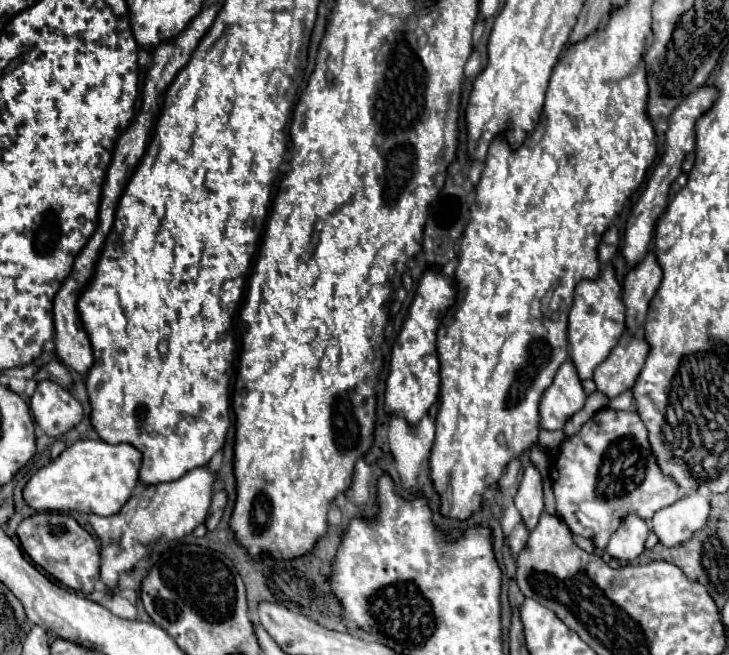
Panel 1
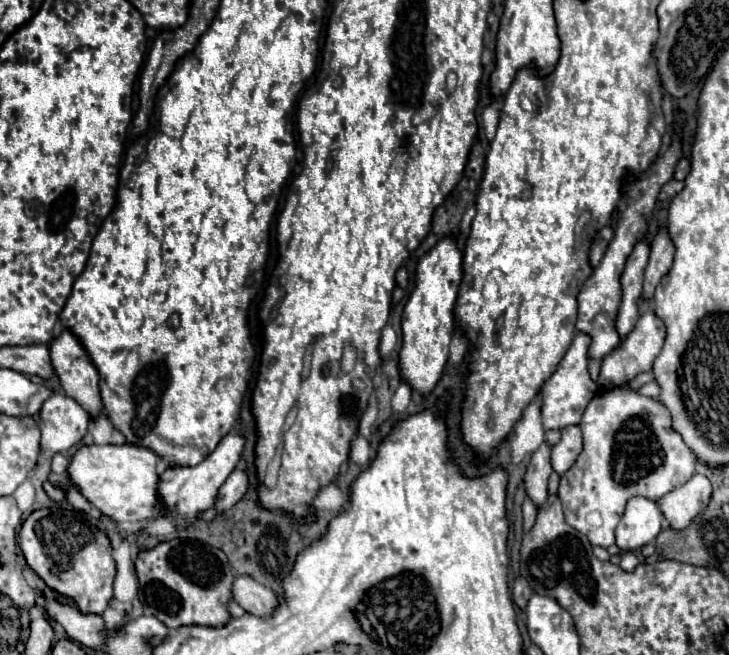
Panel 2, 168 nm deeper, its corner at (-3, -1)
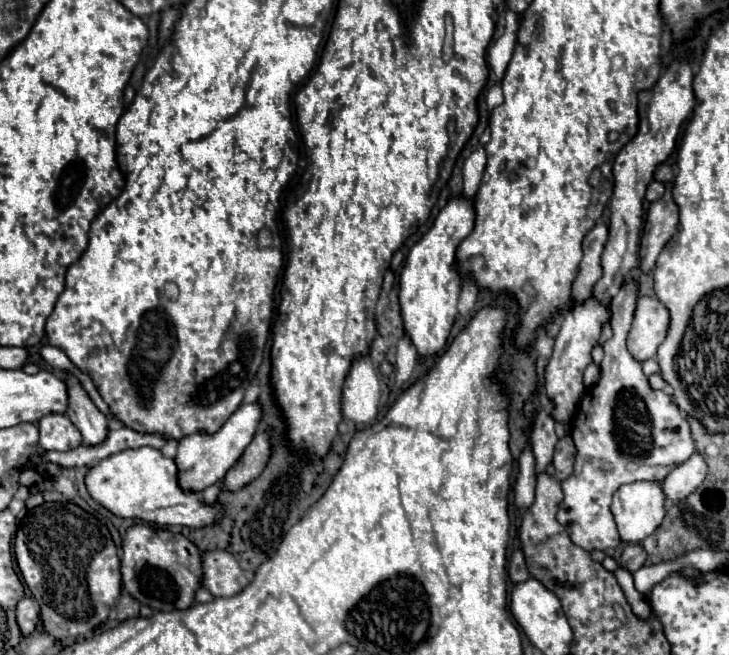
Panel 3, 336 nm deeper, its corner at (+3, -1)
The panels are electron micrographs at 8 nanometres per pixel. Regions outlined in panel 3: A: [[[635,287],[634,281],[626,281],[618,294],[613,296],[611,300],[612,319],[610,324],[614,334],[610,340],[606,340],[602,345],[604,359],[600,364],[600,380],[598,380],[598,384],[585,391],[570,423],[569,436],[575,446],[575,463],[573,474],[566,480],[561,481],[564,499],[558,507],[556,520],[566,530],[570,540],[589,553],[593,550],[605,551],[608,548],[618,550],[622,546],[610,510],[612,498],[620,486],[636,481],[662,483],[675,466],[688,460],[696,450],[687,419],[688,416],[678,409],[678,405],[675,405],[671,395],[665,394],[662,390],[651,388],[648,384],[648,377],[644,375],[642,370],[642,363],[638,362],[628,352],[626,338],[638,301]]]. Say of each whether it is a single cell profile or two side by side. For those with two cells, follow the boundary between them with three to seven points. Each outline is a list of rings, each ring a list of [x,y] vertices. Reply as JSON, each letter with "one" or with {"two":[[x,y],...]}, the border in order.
{"A":"one"}

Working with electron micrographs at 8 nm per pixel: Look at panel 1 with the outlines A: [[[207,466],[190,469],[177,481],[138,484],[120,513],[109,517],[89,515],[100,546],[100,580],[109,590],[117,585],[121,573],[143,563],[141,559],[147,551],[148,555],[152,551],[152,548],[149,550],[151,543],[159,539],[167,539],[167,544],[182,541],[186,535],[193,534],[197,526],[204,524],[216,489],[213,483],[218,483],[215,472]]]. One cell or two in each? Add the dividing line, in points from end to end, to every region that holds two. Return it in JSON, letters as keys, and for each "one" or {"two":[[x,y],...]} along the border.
{"A":"one"}

